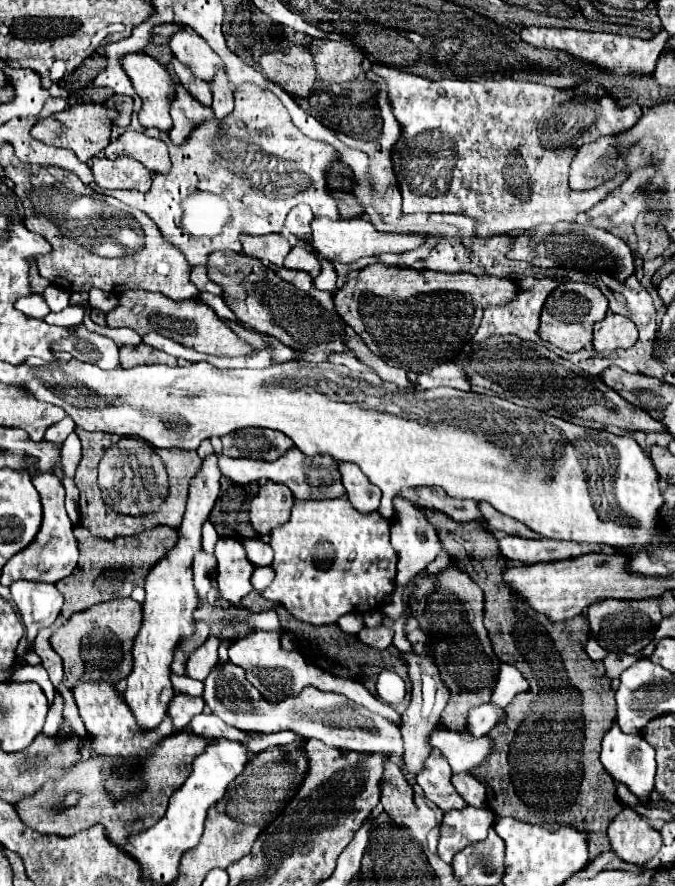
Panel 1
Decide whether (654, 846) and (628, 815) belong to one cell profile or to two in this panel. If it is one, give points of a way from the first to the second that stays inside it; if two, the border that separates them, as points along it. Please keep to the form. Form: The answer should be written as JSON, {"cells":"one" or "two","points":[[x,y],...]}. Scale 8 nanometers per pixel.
{"cells":"one","points":[[656,844]]}

